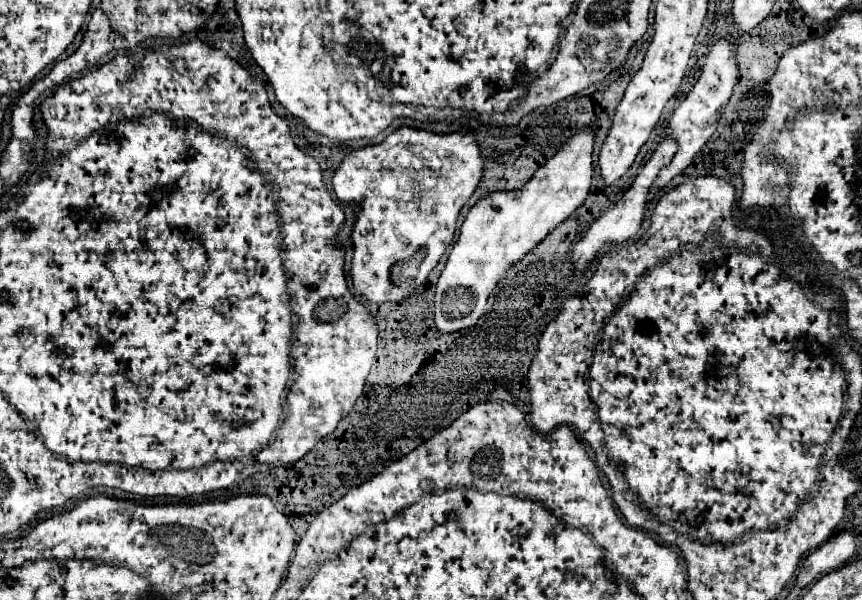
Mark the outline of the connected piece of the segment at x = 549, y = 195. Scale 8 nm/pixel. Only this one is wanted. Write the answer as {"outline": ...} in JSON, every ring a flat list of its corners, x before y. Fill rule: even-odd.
{"outline":[[575,130,523,188,489,192,471,206,435,288,435,326,441,332,455,332,477,324,503,272,585,202,593,178,593,144,595,130]]}

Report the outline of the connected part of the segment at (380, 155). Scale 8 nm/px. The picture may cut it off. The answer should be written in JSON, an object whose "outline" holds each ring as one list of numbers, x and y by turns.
{"outline":[[399,126,393,130,381,144,359,146,349,150,341,164,333,172,333,190,335,196,355,208,355,224,351,230,353,258,351,258,351,280,357,294,361,294,371,304,401,302,413,294,419,286,427,282,427,276,437,266,439,258,449,248,455,222,465,206,465,202,475,192,483,174,483,156,481,146,475,138,475,132,467,126,449,132,437,134,423,128]]}

